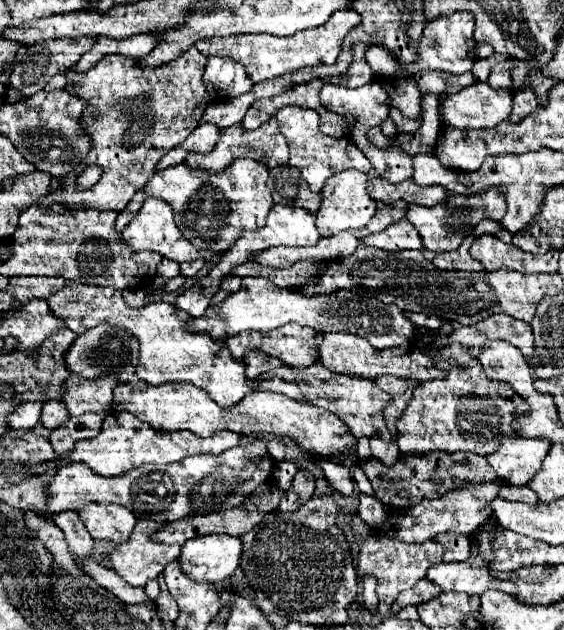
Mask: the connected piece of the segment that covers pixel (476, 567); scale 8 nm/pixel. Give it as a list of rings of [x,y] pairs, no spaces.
[[[468,557],[462,563],[438,563],[430,567],[428,579],[442,591],[482,593],[488,589],[504,591],[504,581],[490,575],[488,563],[482,557]]]

